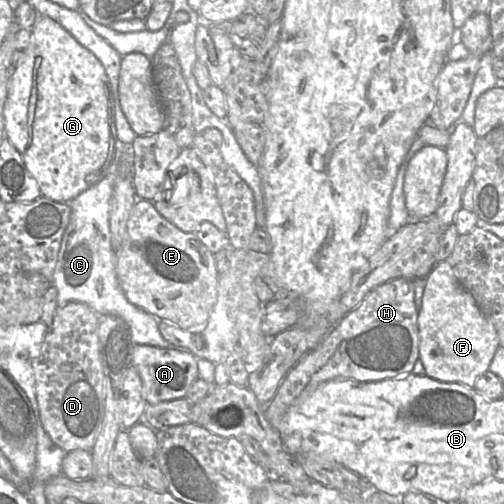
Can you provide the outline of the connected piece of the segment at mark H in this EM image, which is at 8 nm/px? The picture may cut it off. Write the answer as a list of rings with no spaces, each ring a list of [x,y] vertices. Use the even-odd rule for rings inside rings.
[[[397,278],[390,280],[382,285],[377,286],[371,290],[365,298],[360,302],[360,304],[347,313],[331,330],[324,336],[320,343],[310,352],[306,353],[295,366],[286,374],[282,380],[274,398],[268,403],[264,409],[264,414],[271,426],[277,430],[278,425],[289,409],[289,407],[298,399],[304,398],[307,394],[310,394],[316,387],[325,382],[334,379],[352,379],[359,382],[374,382],[384,379],[390,379],[394,377],[399,377],[408,373],[411,373],[416,361],[419,358],[419,325],[418,325],[418,310],[415,305],[415,288],[414,279],[407,278]]]

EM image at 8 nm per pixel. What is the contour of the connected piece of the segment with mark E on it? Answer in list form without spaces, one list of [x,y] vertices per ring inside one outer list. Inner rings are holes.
[[[137,199],[122,245],[115,253],[116,275],[128,301],[151,316],[158,316],[181,329],[202,324],[217,301],[219,273],[214,254],[200,241],[196,233],[185,233],[166,220],[155,209],[153,202]]]

